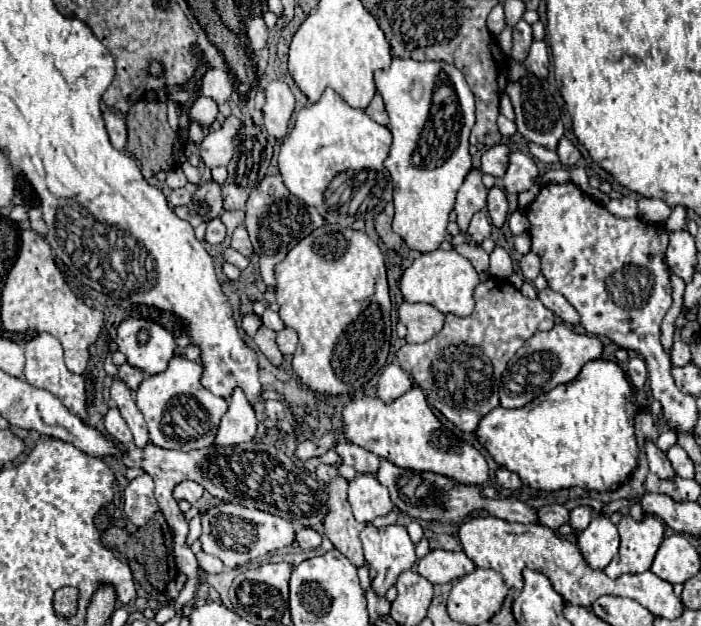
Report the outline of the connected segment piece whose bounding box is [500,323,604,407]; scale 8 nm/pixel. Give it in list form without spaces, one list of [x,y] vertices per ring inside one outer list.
[[[556,323],[550,331],[534,333],[508,361],[500,385],[500,405],[502,407],[524,407],[532,399],[548,393],[556,385],[570,383],[588,361],[600,359],[604,351],[602,341],[596,335],[576,333],[566,323]]]

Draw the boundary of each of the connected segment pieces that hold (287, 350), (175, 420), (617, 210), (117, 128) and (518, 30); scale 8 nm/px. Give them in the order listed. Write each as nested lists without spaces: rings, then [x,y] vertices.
[[[282,329],[276,335],[276,343],[284,355],[292,355],[296,351],[296,345],[298,345],[298,335],[294,329]]]
[[[176,353],[168,369],[156,375],[148,375],[138,391],[136,391],[136,405],[142,411],[150,441],[164,449],[204,449],[214,443],[218,425],[222,415],[228,409],[228,401],[224,397],[212,395],[208,389],[202,387],[202,363],[186,359],[182,353]]]
[[[622,197],[622,199],[612,199],[606,209],[616,215],[616,217],[638,217],[638,207],[636,207],[636,201],[630,199],[630,197]]]
[[[110,109],[104,111],[104,121],[106,121],[106,129],[112,145],[122,151],[126,145],[126,121],[116,111],[110,111]]]
[[[520,19],[514,27],[514,47],[510,51],[510,59],[518,61],[518,63],[524,63],[530,45],[532,45],[532,29],[526,21]]]

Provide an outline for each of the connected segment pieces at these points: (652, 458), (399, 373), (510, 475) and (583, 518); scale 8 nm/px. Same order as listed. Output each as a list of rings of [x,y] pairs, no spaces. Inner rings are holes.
[[[646,443],[646,455],[650,463],[650,473],[654,473],[658,479],[674,479],[674,469],[666,457],[654,443]]]
[[[388,365],[384,367],[384,373],[378,381],[376,397],[382,399],[384,403],[392,403],[400,395],[404,395],[410,387],[412,387],[412,379],[408,377],[408,373],[404,373],[402,367],[398,365]]]
[[[498,467],[496,471],[496,481],[498,481],[498,487],[500,489],[506,489],[506,491],[518,491],[522,487],[522,481],[520,477],[514,473],[514,471],[508,471],[504,467]]]
[[[588,505],[576,507],[576,509],[570,511],[570,525],[572,525],[574,531],[582,531],[582,529],[586,529],[590,525],[592,517],[594,517],[594,509],[592,507],[588,507]]]

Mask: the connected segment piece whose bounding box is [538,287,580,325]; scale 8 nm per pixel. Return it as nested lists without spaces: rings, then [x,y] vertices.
[[[550,287],[538,291],[538,299],[548,305],[548,309],[552,309],[562,321],[570,323],[570,325],[580,325],[580,317],[578,317],[578,311],[564,299],[564,295],[552,291]]]

